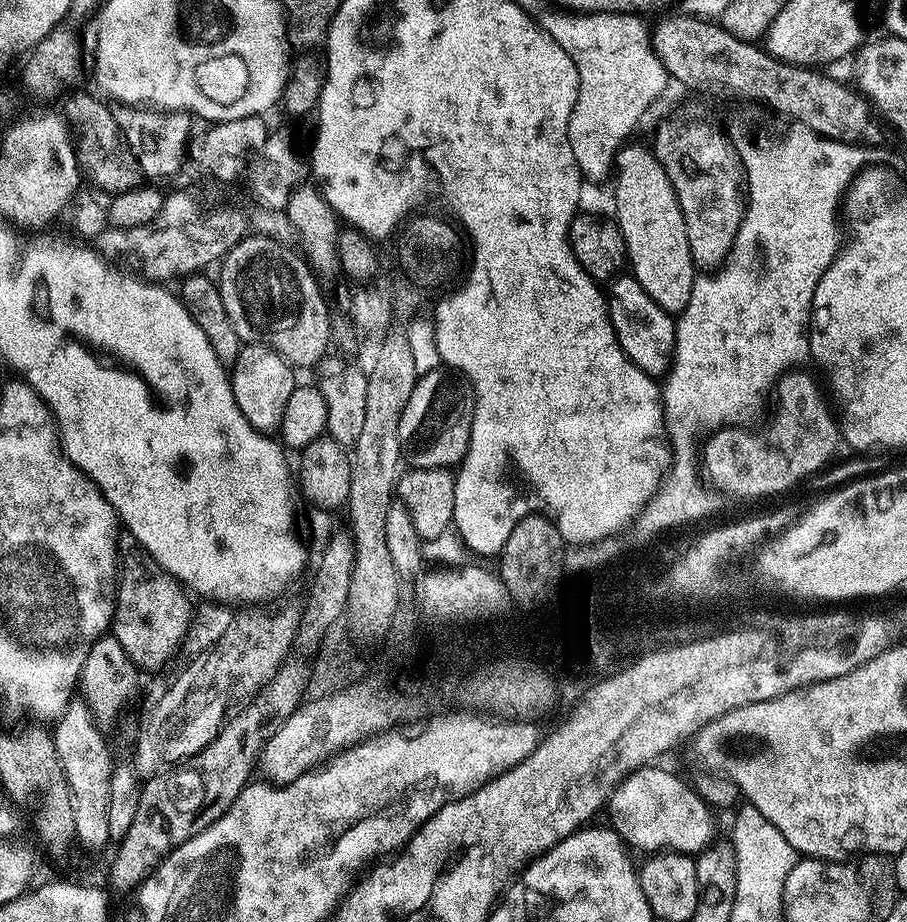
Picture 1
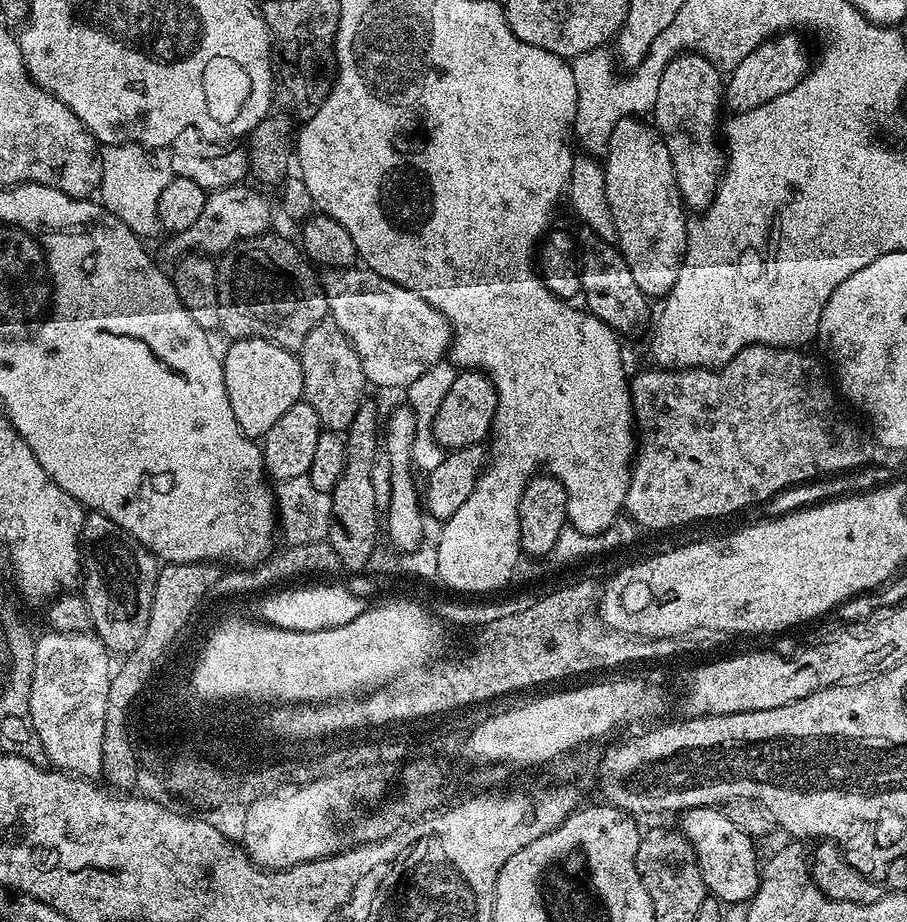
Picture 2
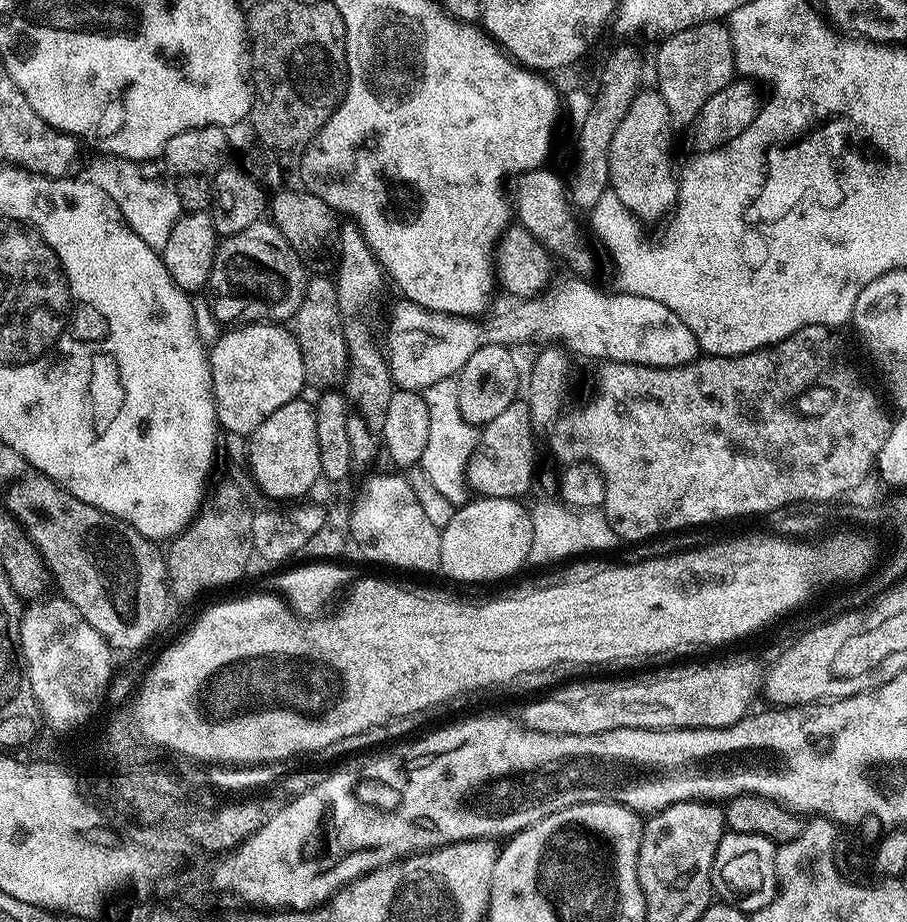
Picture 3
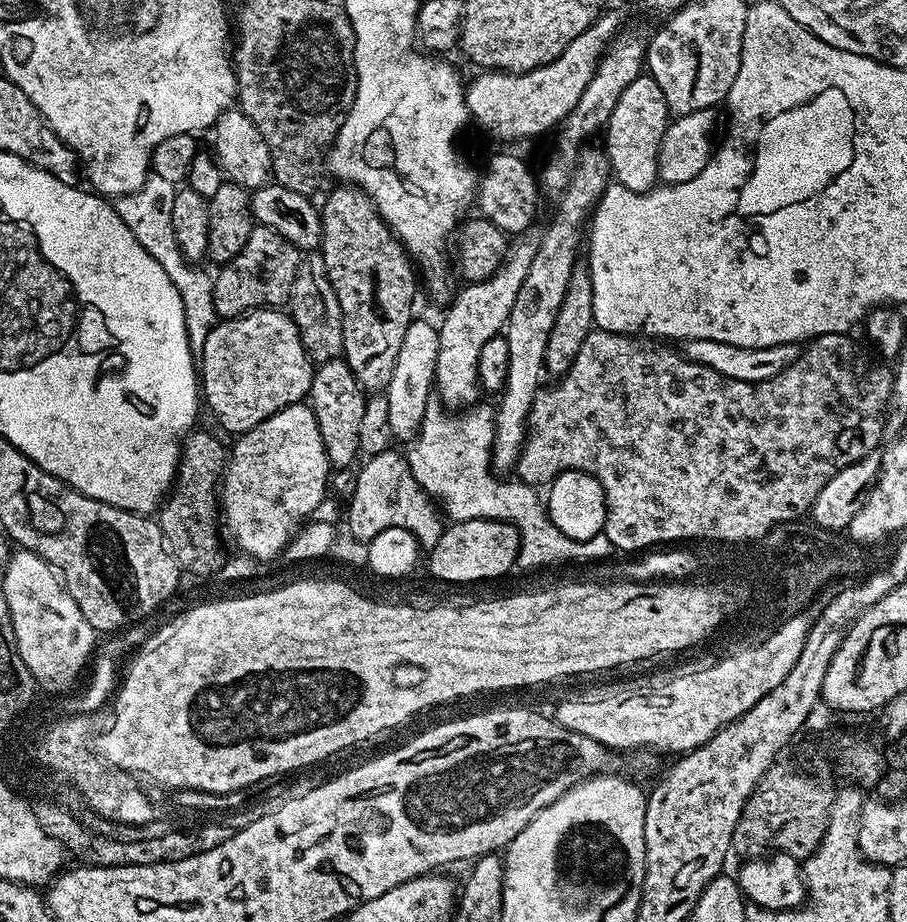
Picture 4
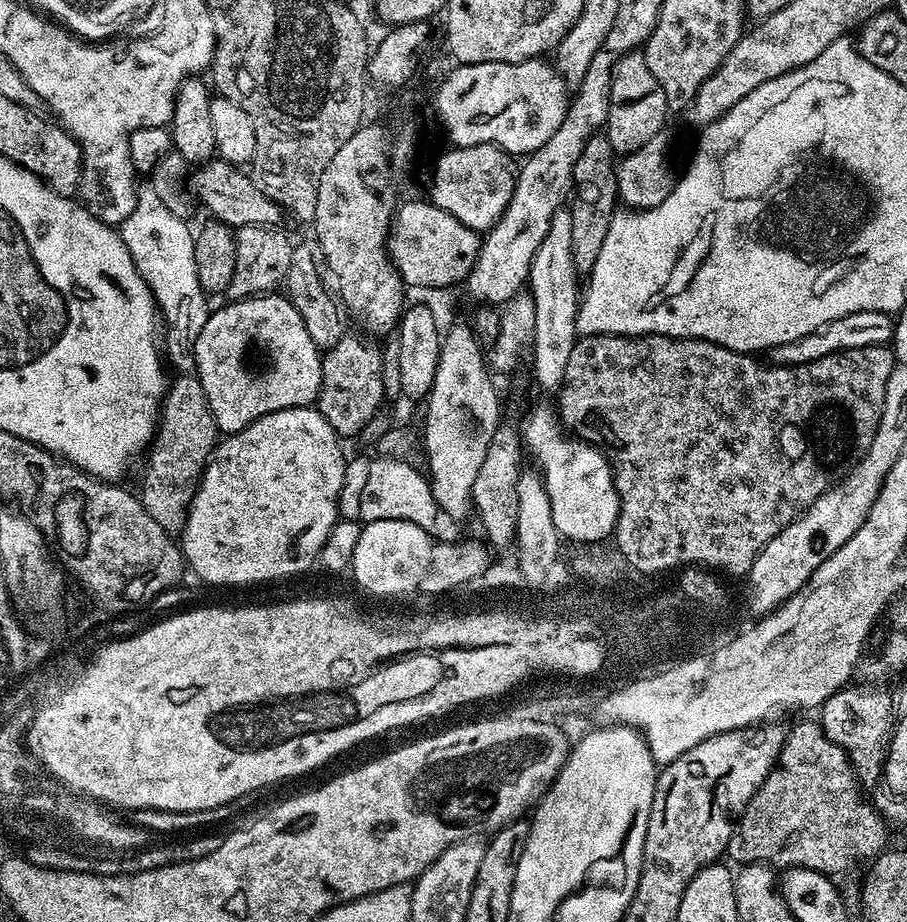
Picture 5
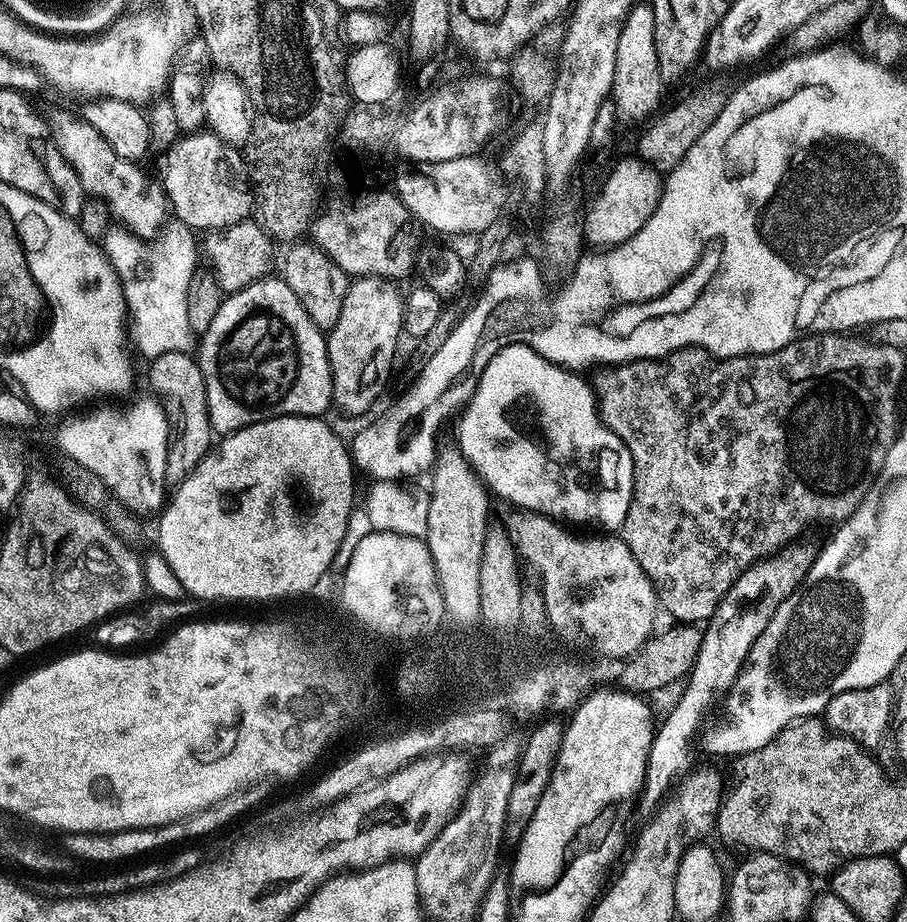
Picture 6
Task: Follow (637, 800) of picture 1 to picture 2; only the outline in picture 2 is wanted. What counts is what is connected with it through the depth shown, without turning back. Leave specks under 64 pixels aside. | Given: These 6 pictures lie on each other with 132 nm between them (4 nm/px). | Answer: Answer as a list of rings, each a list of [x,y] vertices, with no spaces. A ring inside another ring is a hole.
[[[716,806],[687,809],[679,820],[679,831],[684,833],[698,858],[705,889],[724,906],[740,906],[751,900],[760,885],[761,869],[758,860],[756,864],[753,837],[742,834],[742,830],[738,830],[738,826],[734,826]]]

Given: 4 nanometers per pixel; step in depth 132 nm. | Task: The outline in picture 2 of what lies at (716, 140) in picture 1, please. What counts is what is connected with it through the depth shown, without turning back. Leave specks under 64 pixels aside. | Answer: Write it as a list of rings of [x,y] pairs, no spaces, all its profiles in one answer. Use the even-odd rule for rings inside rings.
[[[689,50],[675,56],[662,70],[662,82],[659,83],[657,101],[654,102],[651,115],[654,117],[656,129],[664,137],[664,145],[670,154],[670,162],[674,166],[676,188],[680,192],[681,201],[689,209],[703,210],[712,204],[716,192],[720,189],[720,180],[724,177],[726,169],[726,152],[716,141],[718,124],[716,128],[716,111],[722,108],[722,76],[721,69],[711,64],[704,55]]]

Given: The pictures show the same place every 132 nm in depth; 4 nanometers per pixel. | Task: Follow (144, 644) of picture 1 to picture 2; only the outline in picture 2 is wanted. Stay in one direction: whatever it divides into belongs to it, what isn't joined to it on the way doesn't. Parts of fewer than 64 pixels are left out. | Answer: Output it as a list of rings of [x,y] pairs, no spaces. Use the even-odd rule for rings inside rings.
[[[92,510],[85,515],[82,537],[82,595],[89,608],[95,635],[113,653],[130,653],[136,649],[138,642],[142,642],[142,634],[146,634],[146,626],[150,622],[157,571],[157,557],[149,552],[146,545],[139,544],[129,532],[122,530],[101,512]]]

